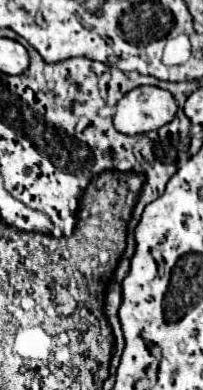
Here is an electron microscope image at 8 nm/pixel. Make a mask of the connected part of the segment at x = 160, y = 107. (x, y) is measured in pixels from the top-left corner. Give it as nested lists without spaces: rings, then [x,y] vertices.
[[[137,86],[115,106],[115,130],[127,136],[157,130],[173,120],[177,112],[175,98],[155,86]]]

